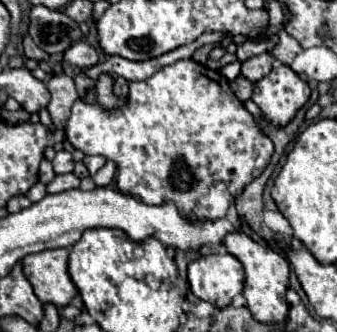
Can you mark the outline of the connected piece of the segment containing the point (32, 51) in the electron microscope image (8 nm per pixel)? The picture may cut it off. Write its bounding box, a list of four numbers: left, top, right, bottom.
[23,35,49,61]

